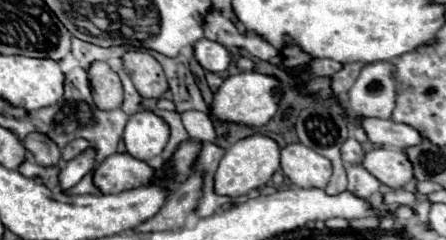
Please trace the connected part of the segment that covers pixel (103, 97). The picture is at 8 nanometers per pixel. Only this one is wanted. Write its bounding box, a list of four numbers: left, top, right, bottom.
[89,61,123,111]

